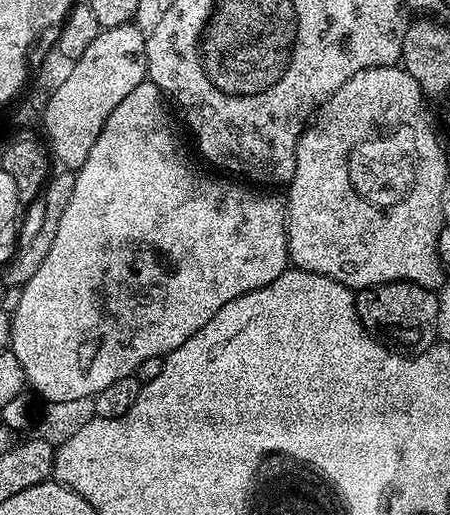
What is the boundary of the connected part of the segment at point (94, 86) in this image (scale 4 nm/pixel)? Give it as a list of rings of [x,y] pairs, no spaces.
[[[134,26],[107,27],[99,30],[96,41],[92,41],[92,45],[88,45],[88,49],[84,49],[84,53],[74,60],[74,68],[69,78],[65,79],[64,85],[49,95],[44,120],[44,139],[53,158],[57,162],[59,159],[63,168],[77,169],[84,165],[84,161],[88,161],[88,153],[92,145],[96,145],[100,129],[104,129],[108,117],[112,117],[112,109],[116,109],[116,105],[120,105],[120,101],[124,101],[124,97],[128,97],[128,93],[132,93],[132,89],[136,89],[136,85],[140,85],[147,78],[146,35]]]

